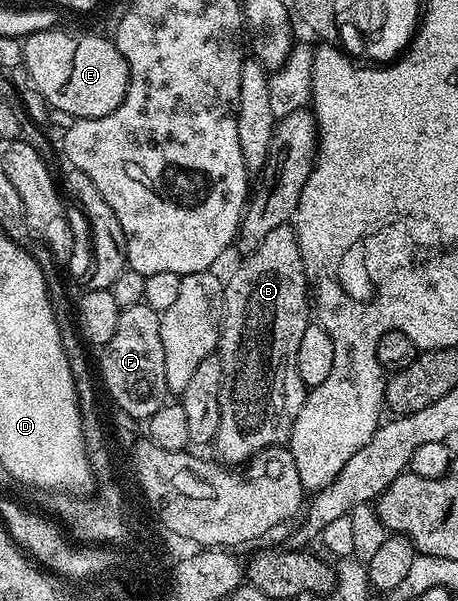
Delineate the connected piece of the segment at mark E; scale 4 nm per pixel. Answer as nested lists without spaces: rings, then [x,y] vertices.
[[[62,30],[32,33],[23,40],[25,49],[24,71],[29,73],[39,94],[43,94],[50,109],[66,112],[69,118],[106,116],[123,102],[129,85],[129,67],[116,43],[105,36],[68,36]]]

